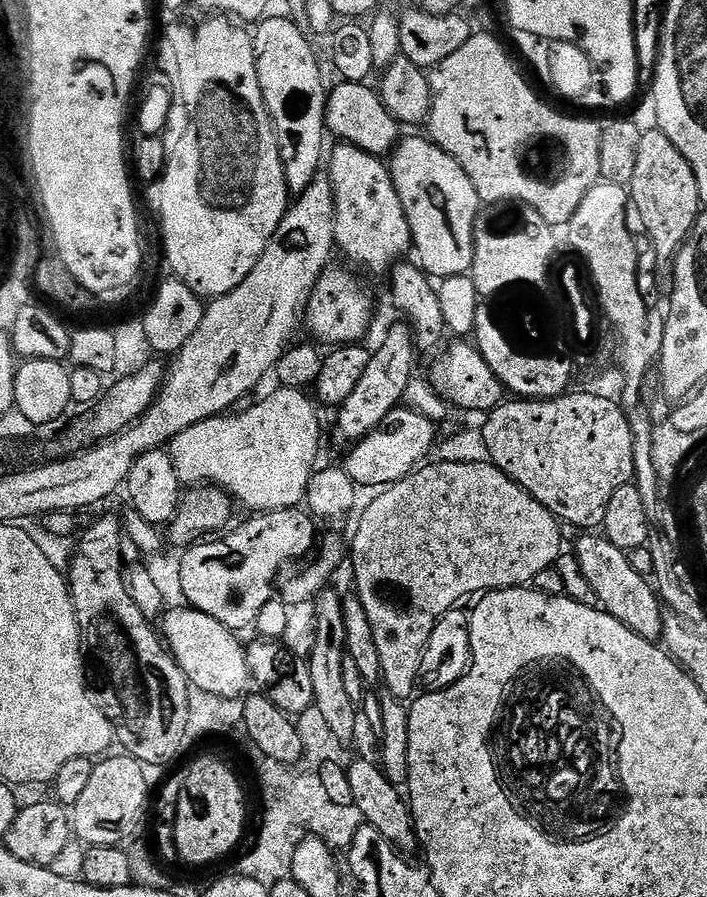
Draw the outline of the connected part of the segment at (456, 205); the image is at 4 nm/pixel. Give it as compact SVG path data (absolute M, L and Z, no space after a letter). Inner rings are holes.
M421 134L405 135L399 141L390 153L390 171L394 190L398 190L404 217L412 231L412 248L419 267L437 281L471 273L478 227L476 215L482 209L482 201L466 170L458 166L449 152Z

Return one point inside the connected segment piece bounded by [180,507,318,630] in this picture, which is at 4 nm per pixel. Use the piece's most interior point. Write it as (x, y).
(231, 579)

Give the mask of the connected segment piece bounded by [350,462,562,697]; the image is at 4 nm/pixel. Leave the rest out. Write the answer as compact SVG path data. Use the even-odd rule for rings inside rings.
M428 462L404 476L396 484L387 485L383 490L377 491L376 496L368 504L368 509L360 516L356 524L356 533L352 536L352 550L350 546L350 560L352 556L352 572L356 575L355 595L359 597L362 606L366 610L370 627L373 631L374 643L378 648L378 656L381 659L383 672L383 687L388 687L396 696L411 697L417 691L418 683L415 679L417 660L421 656L422 646L430 642L430 630L434 630L434 621L441 617L457 598L463 596L475 597L477 594L487 593L495 585L515 586L518 582L526 582L531 585L532 579L542 570L553 567L556 559L560 557L562 545L560 545L561 521L542 502L535 500L522 486L515 484L511 478L497 468L495 464L446 464Z

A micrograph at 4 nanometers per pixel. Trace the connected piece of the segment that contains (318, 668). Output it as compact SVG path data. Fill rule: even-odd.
M325 590L317 594L315 601L317 612L317 634L310 641L312 653L306 656L310 670L310 682L314 682L314 704L323 713L330 724L330 730L337 741L346 742L356 732L358 722L358 705L350 702L346 694L346 682L342 678L342 662L346 655L346 624L343 621L343 604L341 594Z

